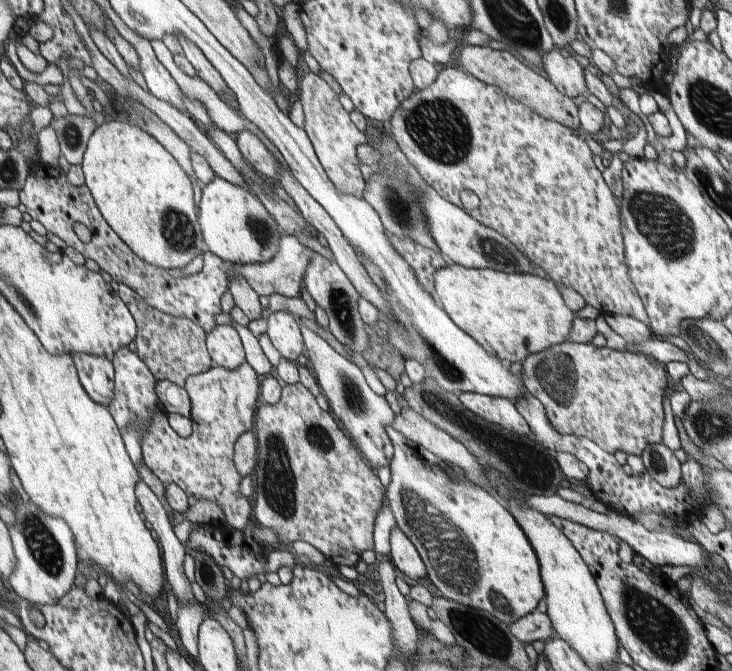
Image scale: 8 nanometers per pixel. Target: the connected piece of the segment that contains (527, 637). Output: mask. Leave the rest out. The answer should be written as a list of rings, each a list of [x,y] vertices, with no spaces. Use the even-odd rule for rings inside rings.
[[[537,609],[523,616],[522,619],[515,620],[509,627],[512,634],[524,644],[536,645],[539,642],[547,641],[553,632],[549,616]]]

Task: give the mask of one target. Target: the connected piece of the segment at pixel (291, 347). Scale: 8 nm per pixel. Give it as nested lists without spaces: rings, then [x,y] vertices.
[[[278,310],[268,317],[266,334],[270,337],[276,350],[281,352],[281,356],[289,361],[296,363],[296,358],[298,358],[298,356],[302,354],[302,350],[304,350],[305,342],[302,342],[302,333],[303,332],[300,332],[300,326],[298,326],[296,318],[288,311]]]

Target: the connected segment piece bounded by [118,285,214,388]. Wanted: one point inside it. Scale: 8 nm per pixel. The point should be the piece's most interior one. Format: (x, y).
(175, 348)

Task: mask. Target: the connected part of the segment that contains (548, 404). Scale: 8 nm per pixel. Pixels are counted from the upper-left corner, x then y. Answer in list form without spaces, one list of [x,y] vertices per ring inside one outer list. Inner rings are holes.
[[[568,340],[528,355],[522,362],[520,378],[525,390],[543,402],[547,416],[560,433],[588,437],[612,454],[621,450],[627,455],[641,455],[649,445],[662,443],[662,397],[668,386],[666,375],[662,363],[656,360],[651,363],[642,354]]]

